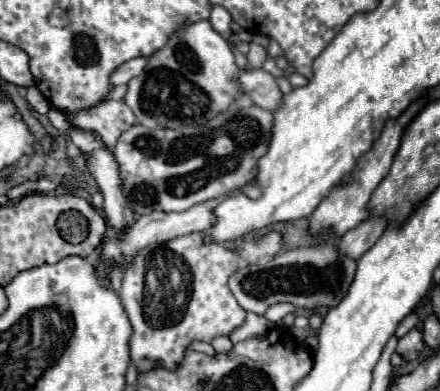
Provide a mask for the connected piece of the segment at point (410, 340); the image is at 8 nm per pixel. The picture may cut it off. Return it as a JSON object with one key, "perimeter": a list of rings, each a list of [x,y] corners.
{"perimeter":[[[413,328],[407,336],[403,336],[397,344],[397,352],[407,360],[407,362],[413,362],[413,360],[419,360],[421,354],[423,354],[423,332]]]}

